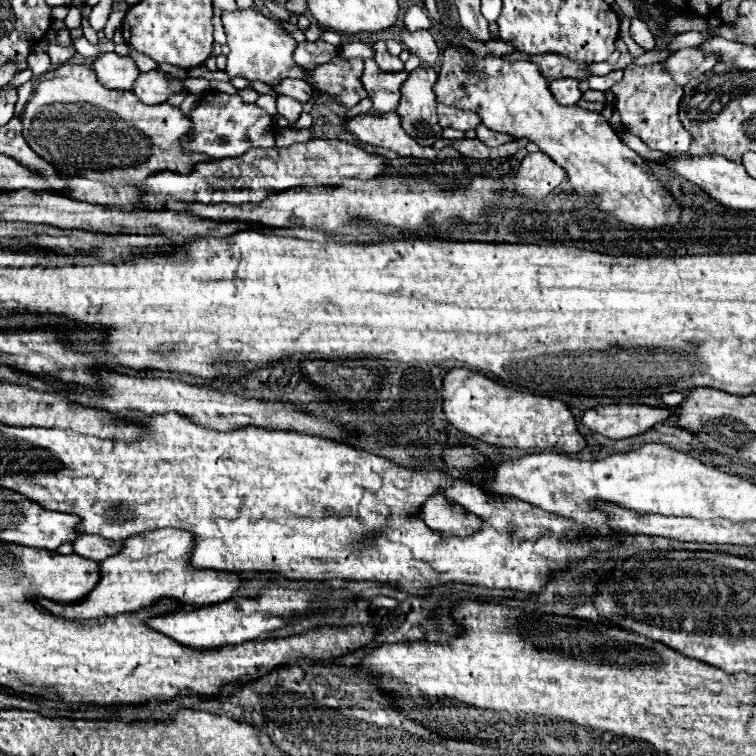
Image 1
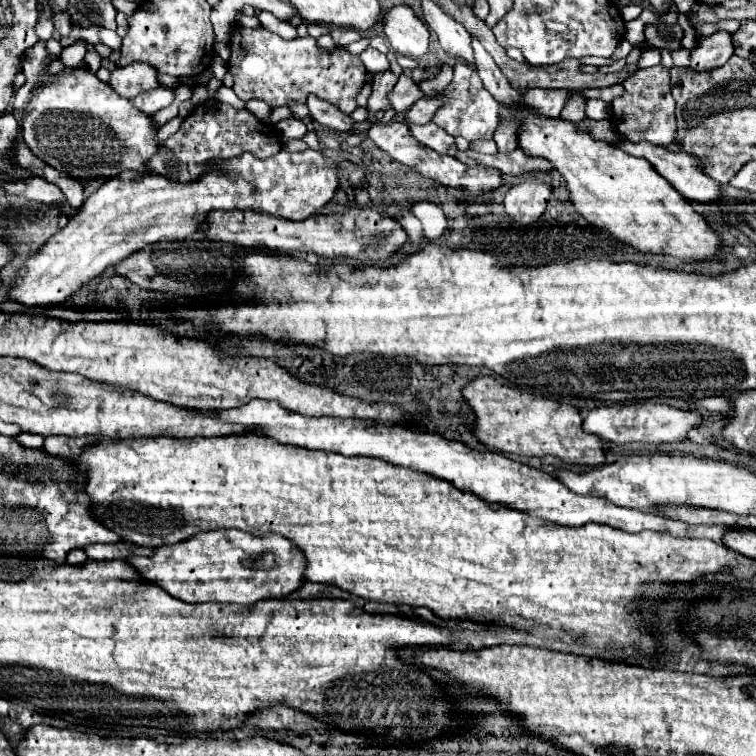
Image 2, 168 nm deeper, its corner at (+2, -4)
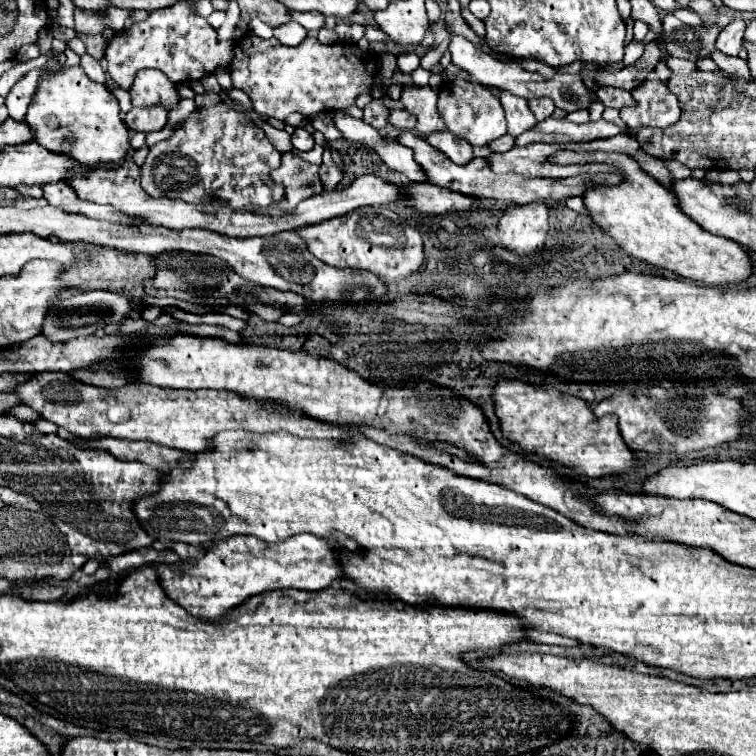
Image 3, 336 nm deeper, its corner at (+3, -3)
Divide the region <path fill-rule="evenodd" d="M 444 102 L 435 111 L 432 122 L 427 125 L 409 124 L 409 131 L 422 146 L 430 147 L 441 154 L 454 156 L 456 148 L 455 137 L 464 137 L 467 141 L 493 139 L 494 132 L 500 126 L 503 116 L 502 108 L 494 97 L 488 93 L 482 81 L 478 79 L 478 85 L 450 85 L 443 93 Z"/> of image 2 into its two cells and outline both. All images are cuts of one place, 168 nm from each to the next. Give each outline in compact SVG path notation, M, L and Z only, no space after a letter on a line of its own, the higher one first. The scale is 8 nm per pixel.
M478 79L478 85L450 85L444 90L443 97L444 102L435 111L432 122L442 127L447 134L464 137L470 142L493 139L494 132L502 122L503 116L500 117L500 113L503 114L503 111L480 79Z
M434 122L427 125L409 124L409 131L418 142L422 143L422 146L430 147L433 151L450 156L454 156L458 151L455 137L447 134Z

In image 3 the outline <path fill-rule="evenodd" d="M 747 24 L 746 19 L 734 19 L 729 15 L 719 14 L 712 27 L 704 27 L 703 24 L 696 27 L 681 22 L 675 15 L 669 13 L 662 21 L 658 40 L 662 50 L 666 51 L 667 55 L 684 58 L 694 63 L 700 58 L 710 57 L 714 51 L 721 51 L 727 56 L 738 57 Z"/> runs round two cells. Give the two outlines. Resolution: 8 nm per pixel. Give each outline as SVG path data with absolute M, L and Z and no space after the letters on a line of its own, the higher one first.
M672 13L662 21L659 44L667 55L684 58L691 62L710 57L716 51L716 40L723 27L730 24L732 17L719 14L712 27L687 25Z
M732 19L723 27L716 40L716 51L732 57L738 57L742 48L743 33L747 28L746 19Z

